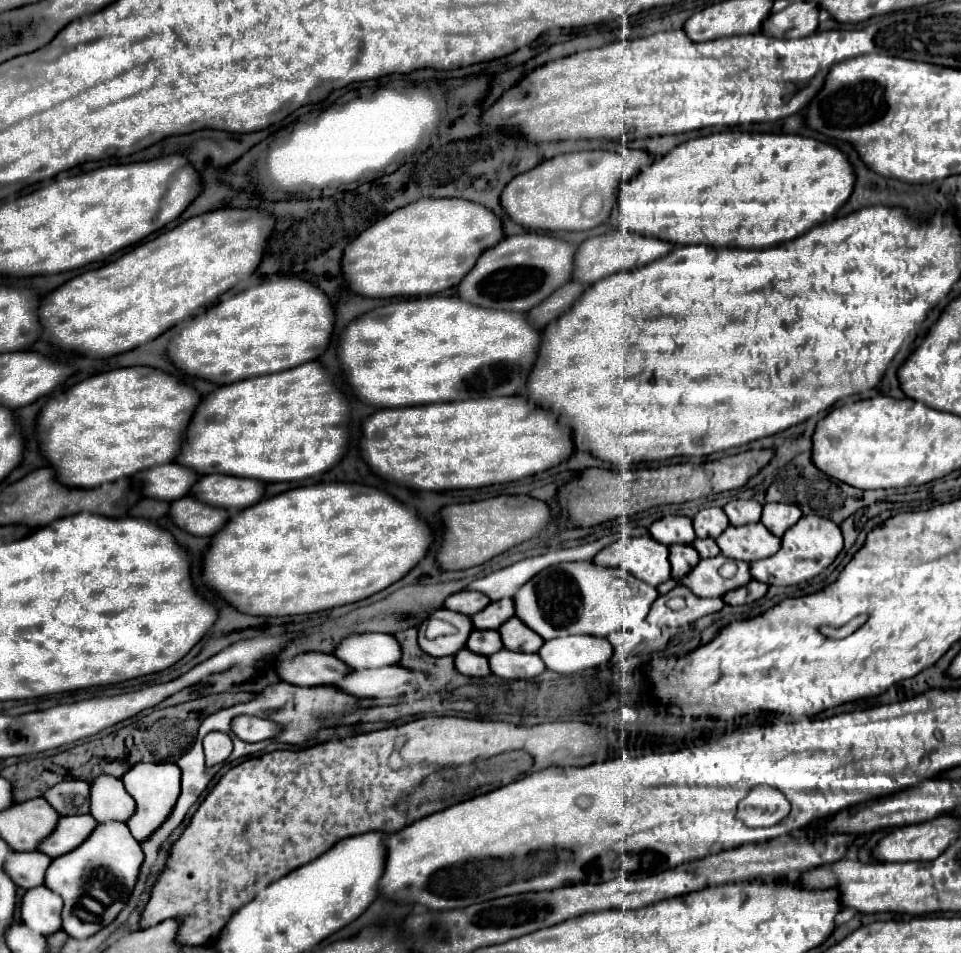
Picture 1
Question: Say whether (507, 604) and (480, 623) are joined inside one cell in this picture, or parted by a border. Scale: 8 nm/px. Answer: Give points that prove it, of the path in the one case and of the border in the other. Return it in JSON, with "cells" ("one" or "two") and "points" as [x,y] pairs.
{"cells":"one","points":[[501,613],[494,614]]}

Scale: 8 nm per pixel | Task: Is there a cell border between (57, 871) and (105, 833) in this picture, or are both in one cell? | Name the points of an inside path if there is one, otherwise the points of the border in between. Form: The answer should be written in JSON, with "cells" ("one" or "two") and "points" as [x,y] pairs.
{"cells":"one","points":[[80,854]]}

